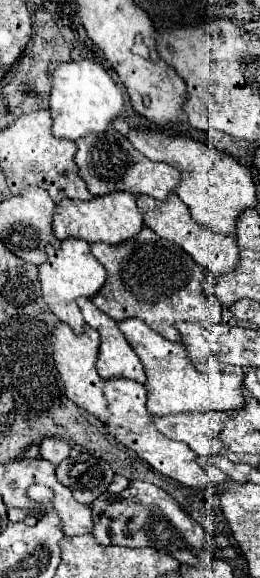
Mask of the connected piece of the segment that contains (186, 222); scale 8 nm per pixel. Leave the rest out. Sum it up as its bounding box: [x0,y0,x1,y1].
[136,194,240,276]

